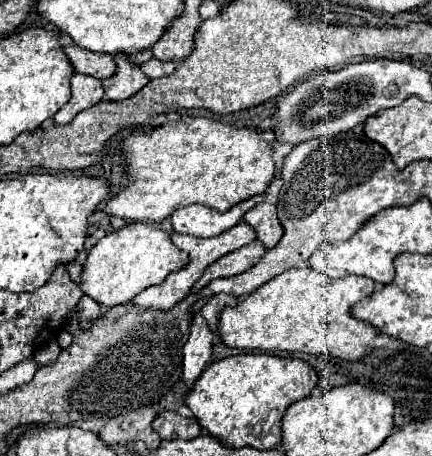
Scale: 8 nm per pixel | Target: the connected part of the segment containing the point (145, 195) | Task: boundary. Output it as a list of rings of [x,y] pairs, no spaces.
[[[203,115],[193,117],[189,125],[183,121],[169,121],[157,127],[151,135],[131,135],[123,141],[123,153],[127,159],[127,173],[131,175],[131,183],[117,197],[111,197],[105,203],[103,211],[107,215],[123,217],[129,221],[163,221],[175,209],[193,203],[225,213],[233,205],[265,193],[269,185],[279,177],[273,161],[275,143],[275,139],[263,137],[263,133],[259,133],[251,125],[227,123],[223,119]]]

